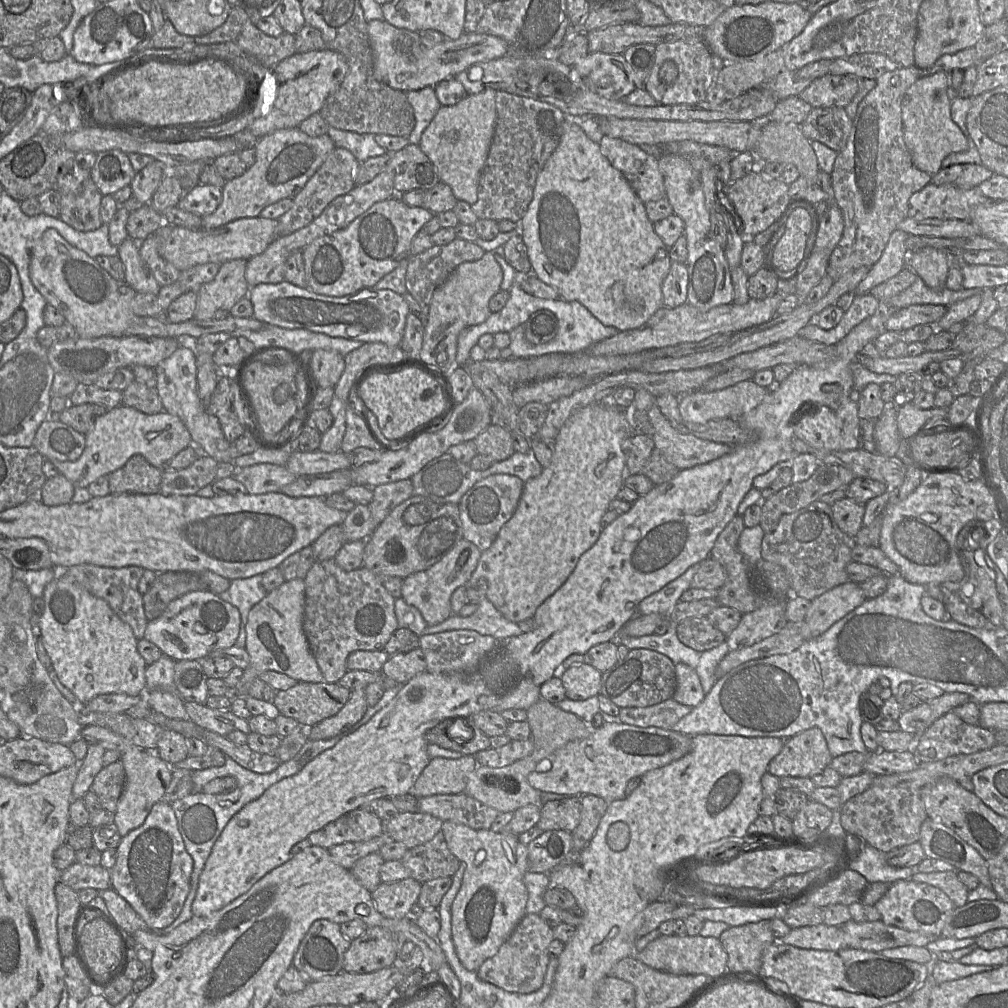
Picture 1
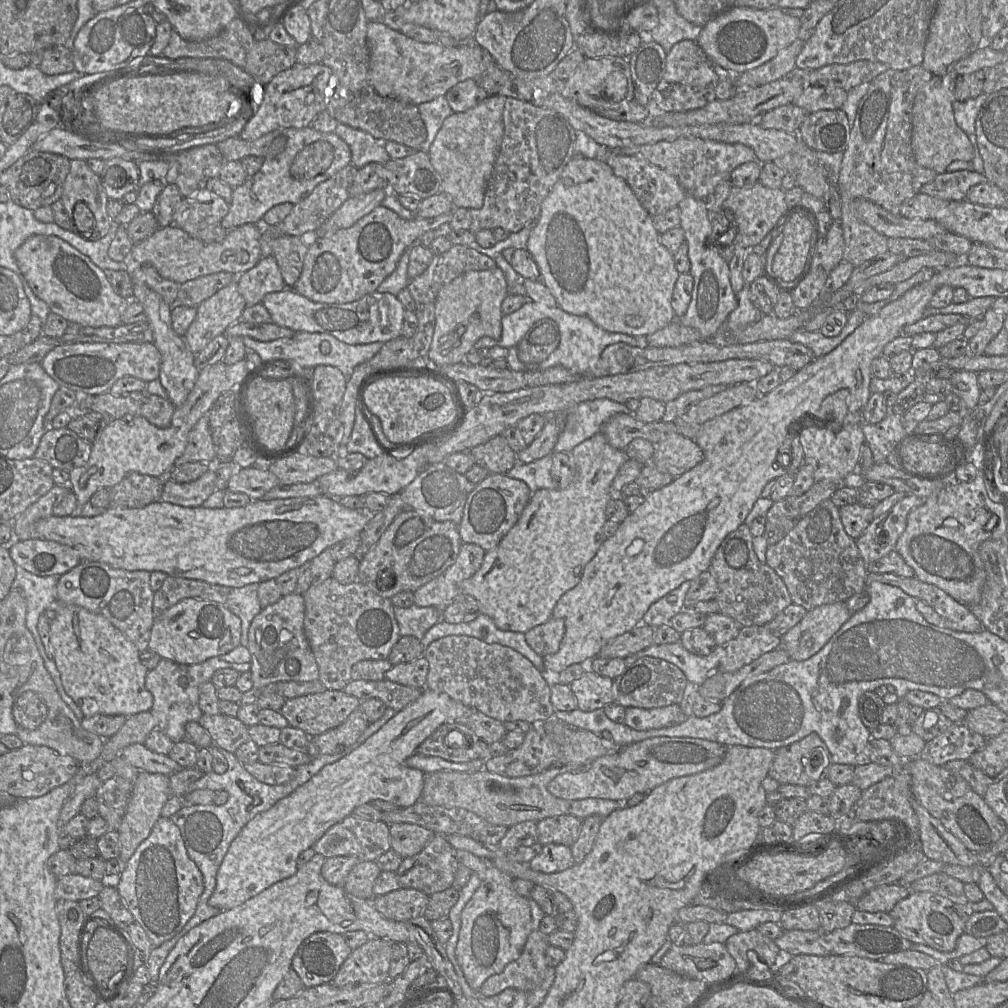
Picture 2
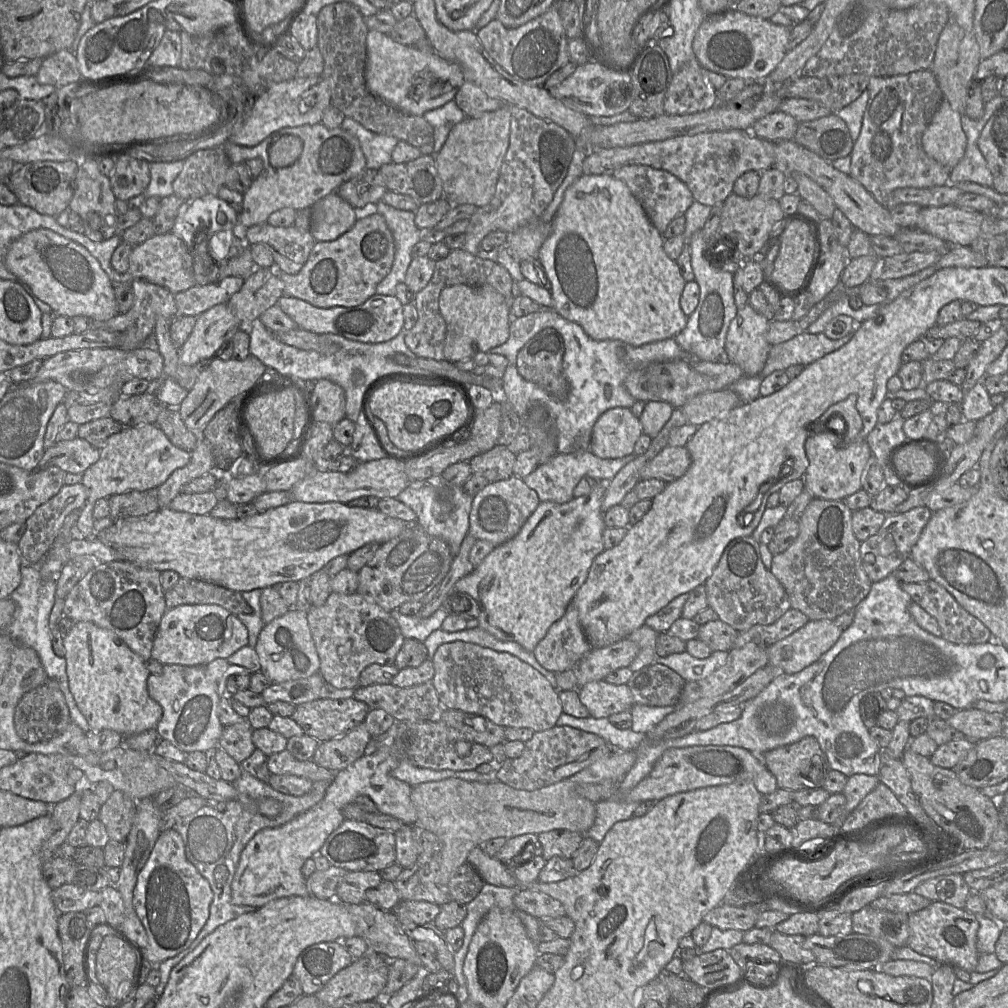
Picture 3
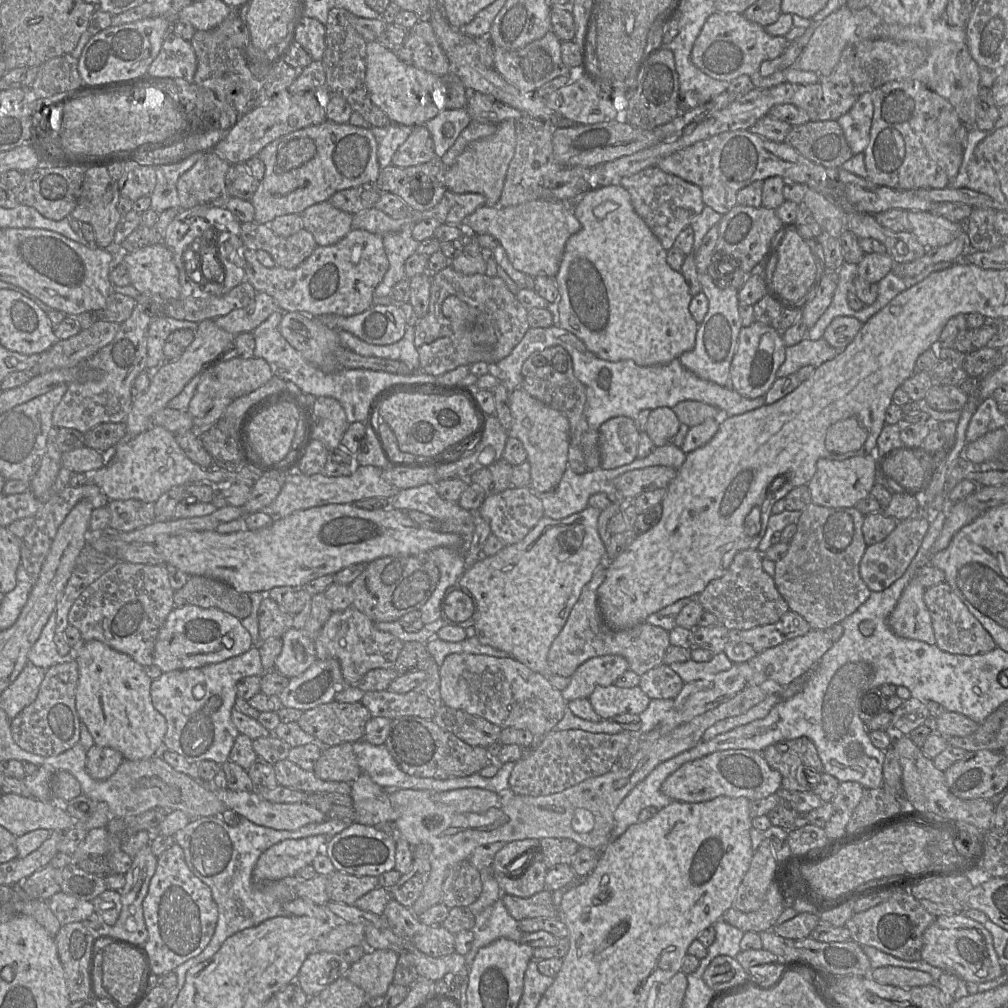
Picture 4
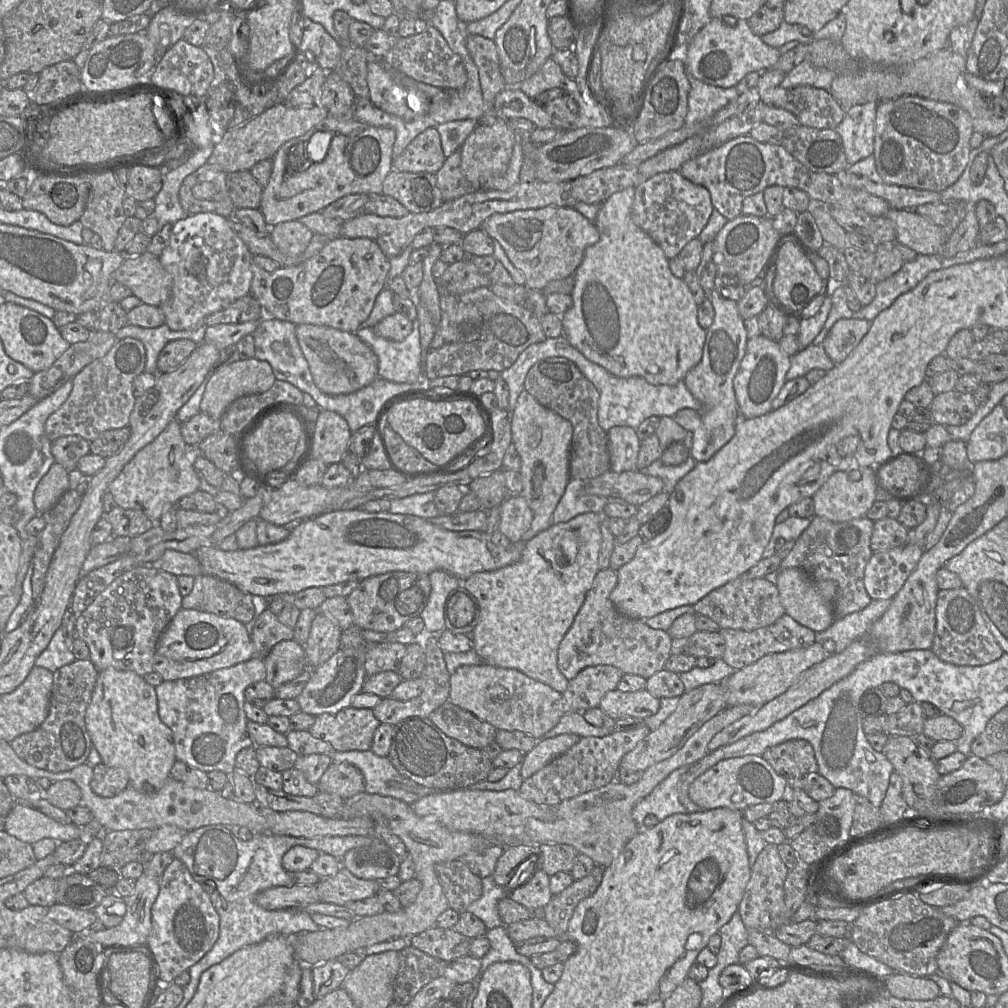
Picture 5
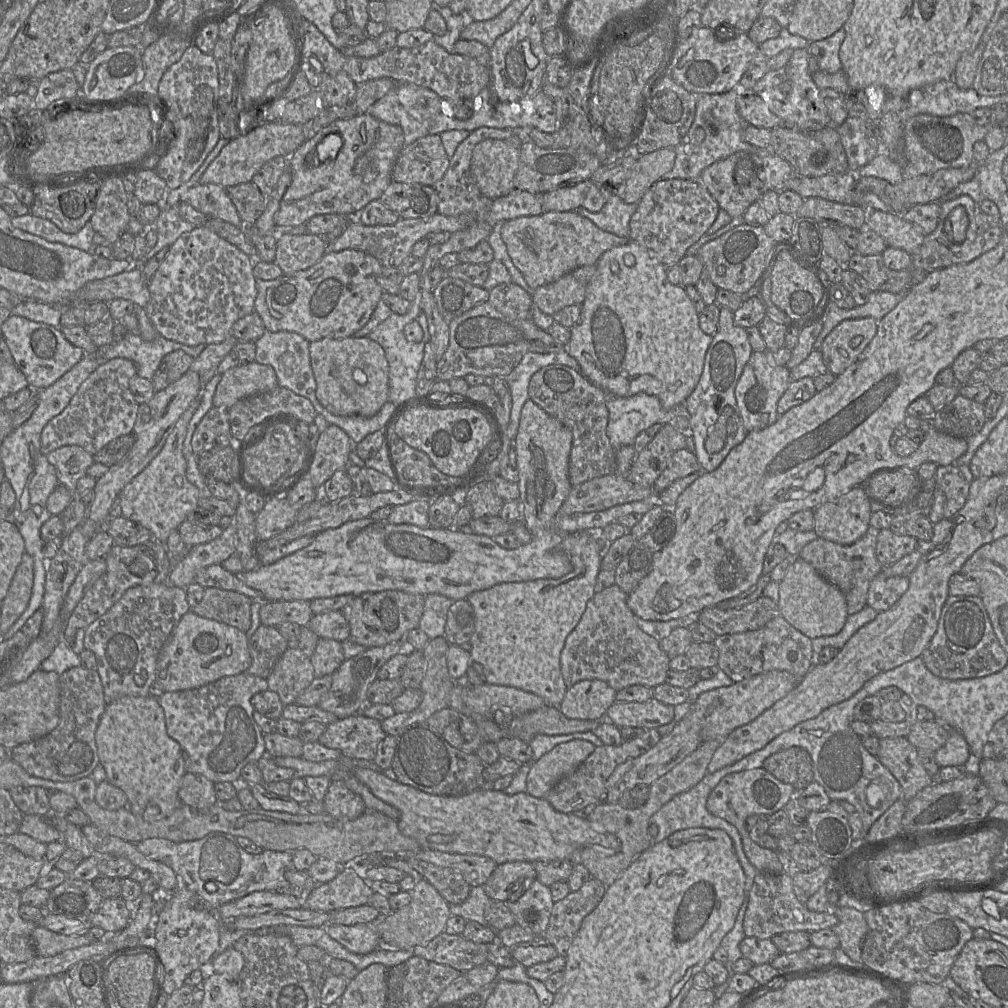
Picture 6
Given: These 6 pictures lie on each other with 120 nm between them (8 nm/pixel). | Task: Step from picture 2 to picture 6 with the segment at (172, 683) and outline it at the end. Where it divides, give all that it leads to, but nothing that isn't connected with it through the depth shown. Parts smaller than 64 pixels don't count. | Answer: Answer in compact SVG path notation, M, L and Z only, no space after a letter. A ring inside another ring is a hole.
M242 672L222 677L197 688L174 692L164 691L158 698L158 702L165 714L165 724L169 736L180 744L185 754L185 767L188 772L202 774L214 783L238 784L242 781L242 768L248 763L257 763L266 753L264 733L253 718L255 708L251 704L251 698L256 693L267 689L266 679Z

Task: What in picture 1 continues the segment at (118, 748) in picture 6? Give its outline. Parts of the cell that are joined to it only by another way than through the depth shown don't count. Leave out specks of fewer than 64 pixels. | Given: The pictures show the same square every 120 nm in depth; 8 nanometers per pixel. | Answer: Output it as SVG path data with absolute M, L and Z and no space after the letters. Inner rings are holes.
M62 575L45 587L42 600L39 626L43 646L59 680L80 703L102 694L145 695L148 665L137 650L138 640L105 600Z

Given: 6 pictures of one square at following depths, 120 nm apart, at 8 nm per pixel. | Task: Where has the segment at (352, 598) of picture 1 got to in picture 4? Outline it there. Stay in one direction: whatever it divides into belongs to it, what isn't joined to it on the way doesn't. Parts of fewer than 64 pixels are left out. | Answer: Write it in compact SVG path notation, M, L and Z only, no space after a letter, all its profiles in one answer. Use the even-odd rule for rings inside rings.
M352 605L343 611L331 613L314 645L318 659L337 659L346 685L355 685L372 669L394 668L403 641L389 632L378 630L375 622Z

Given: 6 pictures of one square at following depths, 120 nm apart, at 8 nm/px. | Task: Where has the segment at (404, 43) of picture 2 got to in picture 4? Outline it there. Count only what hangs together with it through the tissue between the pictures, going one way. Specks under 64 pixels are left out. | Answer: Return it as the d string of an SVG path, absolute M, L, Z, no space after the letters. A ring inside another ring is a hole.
M377 41L366 44L366 86L372 102L391 120L406 126L424 125L446 109L447 87L443 76L402 62L393 50Z

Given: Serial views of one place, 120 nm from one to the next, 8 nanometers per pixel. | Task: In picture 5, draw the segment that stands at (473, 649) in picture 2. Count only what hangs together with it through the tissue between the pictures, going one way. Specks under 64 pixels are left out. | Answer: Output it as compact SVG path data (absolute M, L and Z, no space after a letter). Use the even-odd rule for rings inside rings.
M481 663L464 665L450 675L449 701L493 725L497 730L521 731L542 739L568 711L563 694L517 669Z

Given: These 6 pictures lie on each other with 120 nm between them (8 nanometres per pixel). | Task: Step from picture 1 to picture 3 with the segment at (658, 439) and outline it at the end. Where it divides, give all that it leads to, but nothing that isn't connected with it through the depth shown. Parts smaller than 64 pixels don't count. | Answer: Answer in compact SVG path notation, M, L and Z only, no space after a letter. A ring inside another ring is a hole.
M667 445L640 471L640 480L660 479L670 483L682 477L690 468L692 458L684 447Z

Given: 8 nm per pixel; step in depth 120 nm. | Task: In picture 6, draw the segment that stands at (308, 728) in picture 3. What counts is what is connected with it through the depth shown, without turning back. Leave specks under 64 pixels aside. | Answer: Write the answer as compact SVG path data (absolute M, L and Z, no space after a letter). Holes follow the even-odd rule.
M355 713L328 724L318 742L338 749L344 757L374 761L377 747L386 735L381 721Z

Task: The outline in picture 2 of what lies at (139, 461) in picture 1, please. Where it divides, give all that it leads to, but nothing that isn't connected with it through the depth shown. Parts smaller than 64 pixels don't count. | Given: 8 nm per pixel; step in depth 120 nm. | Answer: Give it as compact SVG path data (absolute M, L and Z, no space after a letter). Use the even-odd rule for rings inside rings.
M131 472L109 490L110 506L143 508L161 500L162 479Z

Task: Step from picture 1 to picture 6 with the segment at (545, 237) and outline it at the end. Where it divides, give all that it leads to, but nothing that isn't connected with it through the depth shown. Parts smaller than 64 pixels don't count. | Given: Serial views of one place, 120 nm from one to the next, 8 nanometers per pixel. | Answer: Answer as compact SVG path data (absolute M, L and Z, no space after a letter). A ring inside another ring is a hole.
M662 148L639 156L625 185L621 198L624 202L638 203L645 192L674 166L676 153L674 148ZM634 241L616 246L606 251L596 263L596 271L586 288L586 297L581 304L580 322L570 329L571 339L567 344L568 353L579 363L582 374L605 393L618 397L628 397L637 393L656 396L665 409L670 409L685 403L687 397L694 391L702 375L707 350L712 337L705 334L699 326L699 314L688 297L685 287L673 285L667 278L666 266L653 257L645 248Z

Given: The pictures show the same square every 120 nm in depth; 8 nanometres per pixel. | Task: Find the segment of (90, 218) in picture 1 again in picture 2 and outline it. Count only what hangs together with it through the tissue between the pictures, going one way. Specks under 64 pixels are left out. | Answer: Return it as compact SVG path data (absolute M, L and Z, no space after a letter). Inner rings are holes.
M85 160L70 161L72 165L65 179L60 200L73 222L74 206L77 203L86 204L95 217L95 226L92 231L83 232L82 237L90 240L101 239L112 225L112 219L107 212L109 198L102 186L100 176L89 168Z

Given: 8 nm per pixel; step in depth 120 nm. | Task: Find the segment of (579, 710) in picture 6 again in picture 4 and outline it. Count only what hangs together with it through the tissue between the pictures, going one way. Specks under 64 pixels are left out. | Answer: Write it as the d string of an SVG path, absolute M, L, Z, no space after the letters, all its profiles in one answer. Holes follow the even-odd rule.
M620 655L593 657L581 664L570 678L562 695L566 702L589 698L599 686L609 686L629 669L628 661Z

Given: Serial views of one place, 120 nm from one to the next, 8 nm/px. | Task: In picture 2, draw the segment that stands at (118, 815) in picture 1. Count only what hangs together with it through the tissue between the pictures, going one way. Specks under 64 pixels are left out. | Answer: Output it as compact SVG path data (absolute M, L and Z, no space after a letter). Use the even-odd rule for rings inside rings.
M140 770L133 783L132 794L127 804L125 815L118 829L120 842L120 873L124 870L127 861L134 854L137 847L150 835L156 821L161 817L161 811L171 796L170 779L159 773L149 773Z

